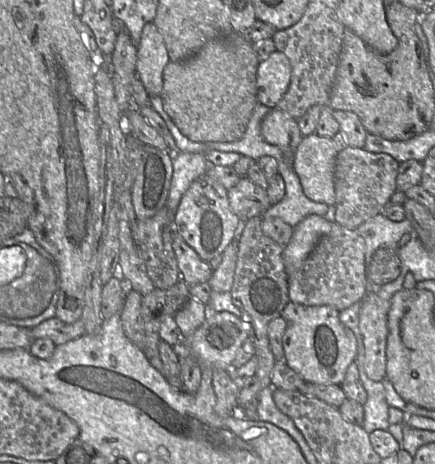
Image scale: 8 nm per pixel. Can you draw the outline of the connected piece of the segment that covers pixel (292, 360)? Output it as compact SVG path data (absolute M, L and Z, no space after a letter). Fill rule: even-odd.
M289 301L280 316L287 324L282 339L287 365L307 383L341 385L348 366L356 358L357 340L354 333L341 323L339 311L331 306L304 306Z

